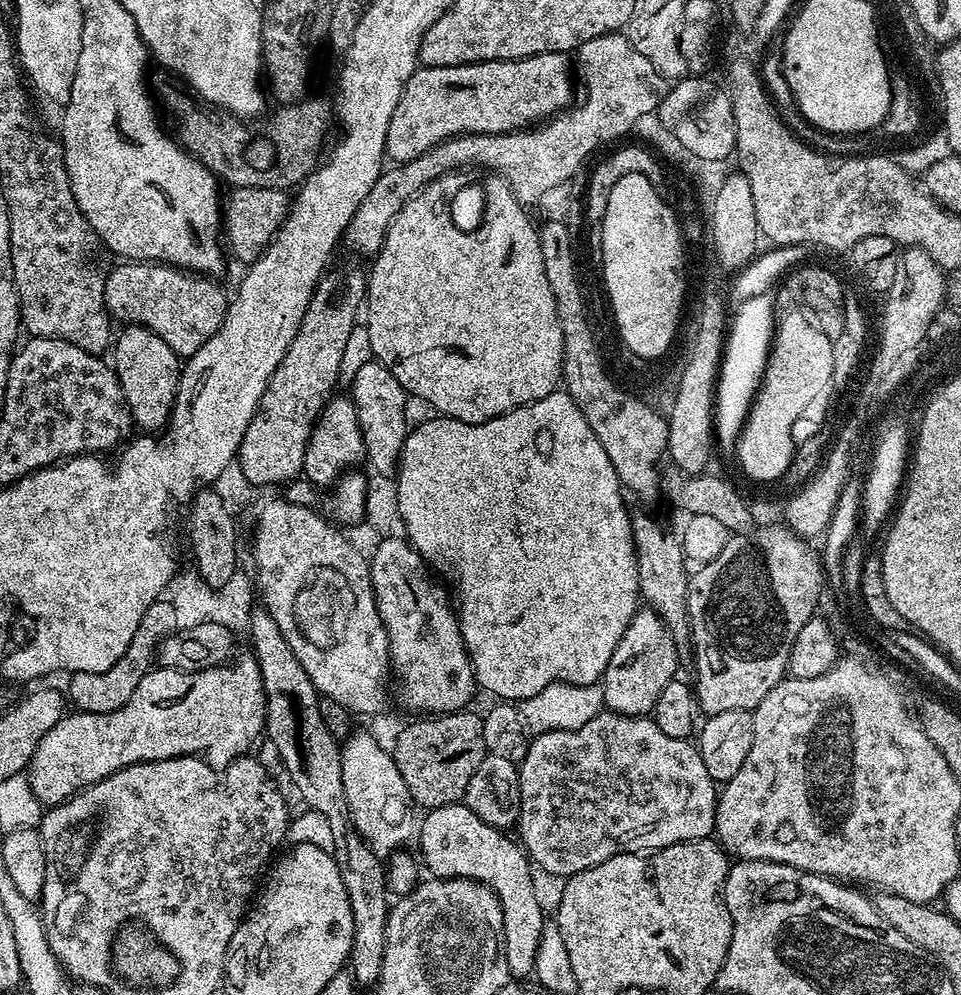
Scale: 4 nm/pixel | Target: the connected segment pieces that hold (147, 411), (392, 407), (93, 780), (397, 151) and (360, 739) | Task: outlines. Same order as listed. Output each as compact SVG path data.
M128 326L123 330L125 332L121 336L119 333L115 337L110 360L116 369L116 377L132 412L135 427L140 430L163 429L172 417L172 407L178 394L181 357L176 356L174 350L170 350L170 346L166 346L166 342L162 342L162 338L148 328Z
M375 358L359 369L350 383L350 389L352 389L350 398L358 414L358 426L362 430L366 464L369 464L380 476L395 477L396 469L400 467L402 446L410 431L408 393L404 391L402 382L398 382L398 378L390 374L388 367Z
M237 655L231 662L197 672L183 672L177 668L153 667L138 682L138 690L130 694L130 702L113 712L73 711L65 714L38 742L34 758L26 775L41 805L61 804L82 789L105 780L119 768L141 764L147 760L169 760L175 756L199 756L217 770L249 751L248 748L265 731L266 694L256 657Z
M543 52L520 60L483 60L477 64L417 67L416 73L404 83L398 106L394 106L394 118L390 118L390 126L386 130L384 150L387 159L405 164L435 144L449 140L451 136L462 136L465 132L519 132L535 126L557 112L563 112L573 103L572 80L574 84L574 72L567 52Z
M356 730L343 741L340 761L342 786L346 786L346 802L356 833L378 857L388 858L401 851L407 845L404 843L414 836L414 805L410 790L406 790L406 782L402 782L402 774L398 774L398 766L392 761L391 752L378 746L366 730Z

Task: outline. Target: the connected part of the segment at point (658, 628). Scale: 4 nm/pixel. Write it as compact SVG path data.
M641 607L632 615L623 638L618 642L602 677L604 706L609 712L623 716L648 716L658 702L658 694L666 685L677 679L676 643L662 618L651 608Z

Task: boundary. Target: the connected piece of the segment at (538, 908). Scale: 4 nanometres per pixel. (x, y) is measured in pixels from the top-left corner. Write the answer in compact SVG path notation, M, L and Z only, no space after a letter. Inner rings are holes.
M463 802L438 806L427 809L423 813L424 821L418 824L418 840L420 836L419 859L429 868L433 877L441 880L478 880L486 882L498 898L502 906L502 920L504 922L504 953L508 959L508 975L512 978L531 977L534 973L534 960L538 958L538 942L542 938L542 930L546 923L544 908L540 905L540 896L536 893L536 884L532 881L533 865L530 863L528 853L515 839L508 837L507 831L490 826L474 814L468 805Z

